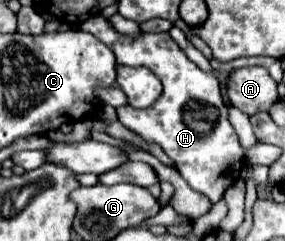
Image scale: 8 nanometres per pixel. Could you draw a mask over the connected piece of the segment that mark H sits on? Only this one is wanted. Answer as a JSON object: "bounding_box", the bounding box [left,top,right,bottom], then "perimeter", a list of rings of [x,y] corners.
{"bounding_box":[80,17,244,193],"perimeter":[[[90,17],[80,29],[94,33],[116,55],[116,62],[126,66],[148,67],[164,85],[162,95],[150,109],[120,107],[118,121],[128,129],[158,143],[164,153],[178,163],[178,171],[186,181],[214,181],[214,193],[226,191],[234,183],[244,167],[244,147],[238,141],[234,127],[228,121],[228,109],[220,93],[218,79],[212,73],[200,71],[172,41],[168,33],[142,33],[138,39],[128,39],[116,33],[108,19]]]}

